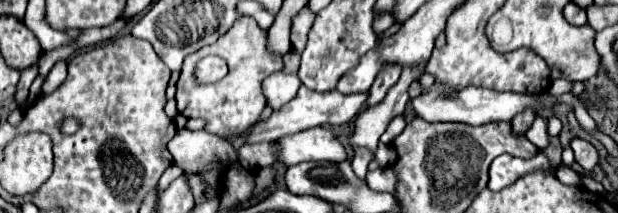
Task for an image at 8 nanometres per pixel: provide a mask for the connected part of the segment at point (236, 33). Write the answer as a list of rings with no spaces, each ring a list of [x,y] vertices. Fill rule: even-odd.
[[[241,16],[215,44],[203,46],[201,50],[189,54],[183,60],[181,76],[177,82],[177,110],[187,118],[205,120],[205,130],[217,136],[227,136],[229,132],[245,132],[245,128],[253,126],[259,120],[263,108],[267,106],[267,98],[263,96],[261,84],[275,70],[283,70],[283,58],[277,56],[275,52],[269,52],[267,30],[259,28],[253,18]],[[205,54],[221,56],[229,66],[229,74],[217,84],[201,88],[193,78],[193,70],[197,60],[203,58]]]

